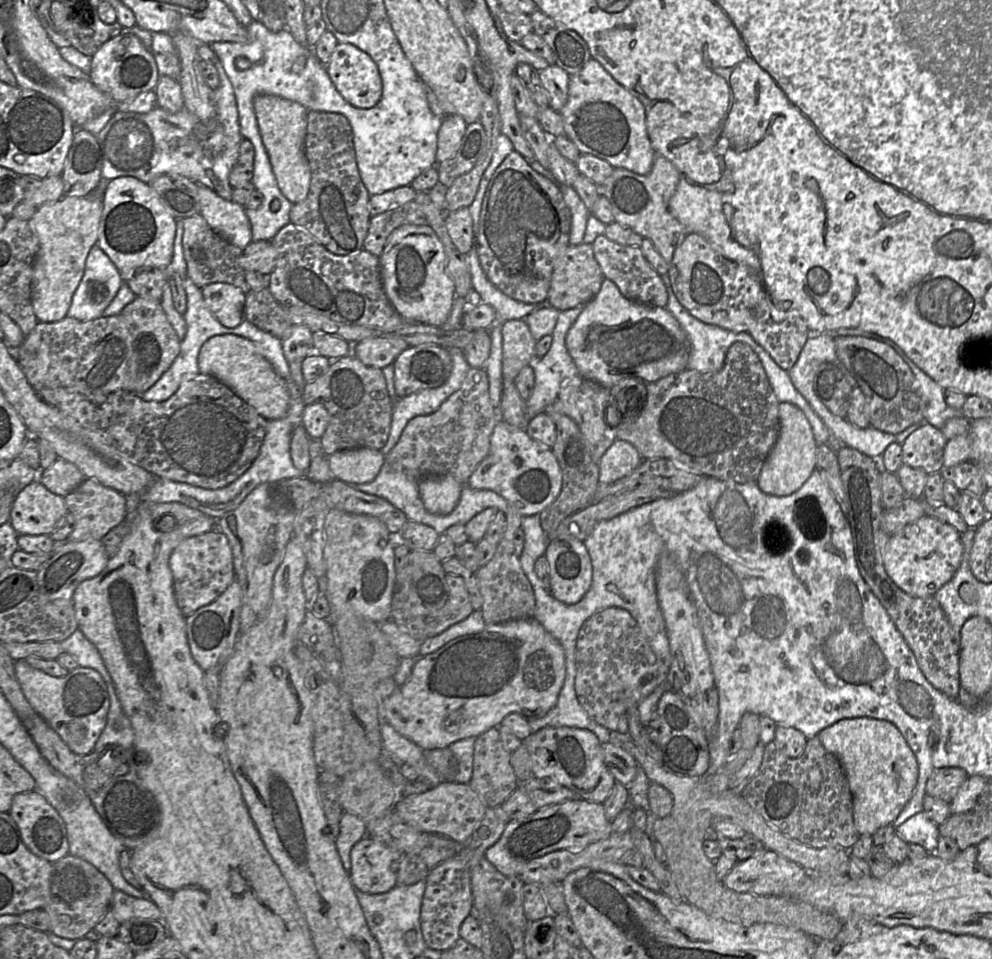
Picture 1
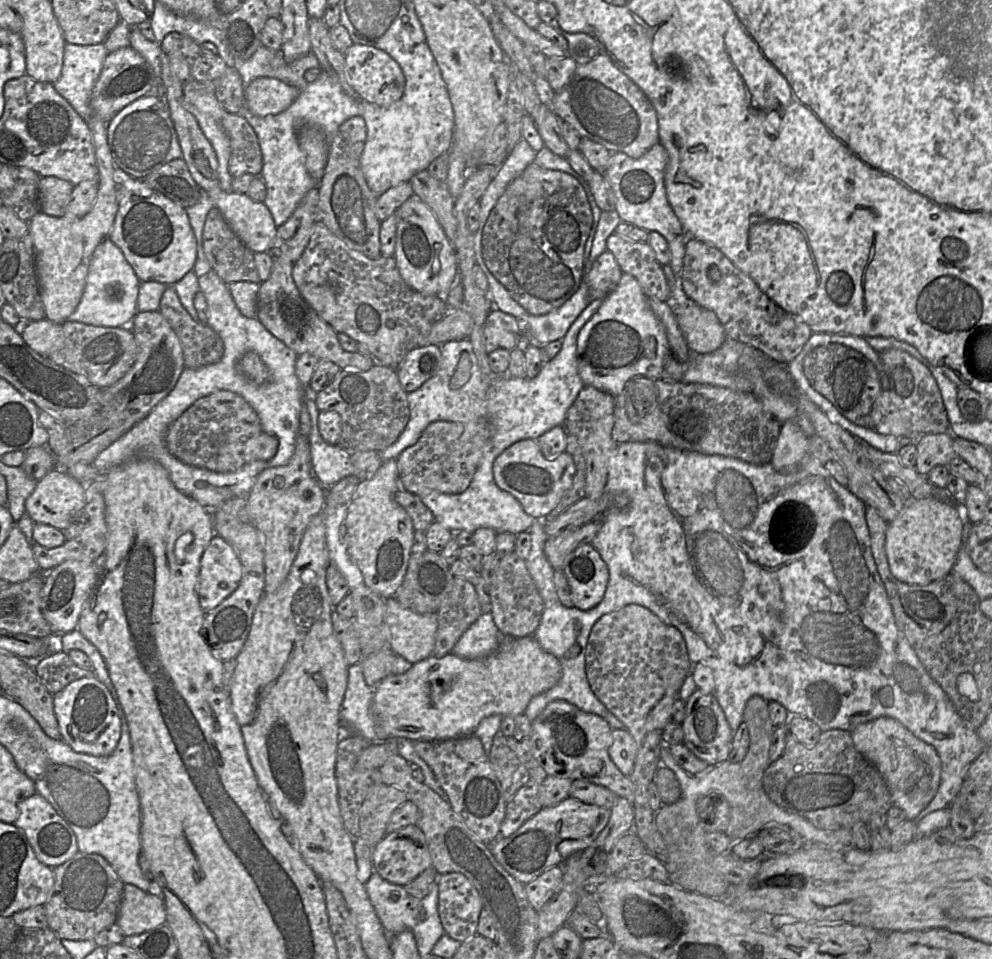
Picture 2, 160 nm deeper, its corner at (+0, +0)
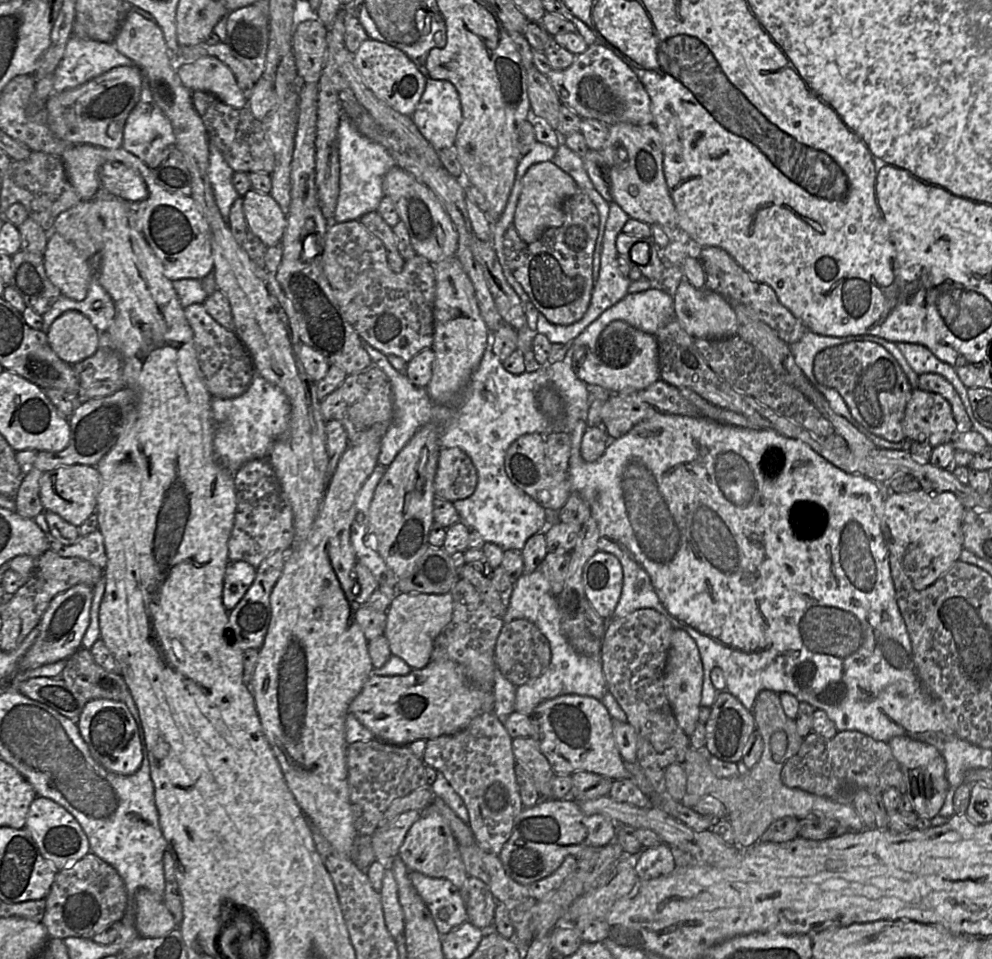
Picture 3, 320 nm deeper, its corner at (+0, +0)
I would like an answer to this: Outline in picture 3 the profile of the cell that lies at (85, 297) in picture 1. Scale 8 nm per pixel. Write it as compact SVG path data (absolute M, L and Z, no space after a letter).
M97 251L89 260L92 278L84 300L75 301L61 296L50 311L42 315L42 331L47 332L50 325L67 311L78 311L86 316L98 332L106 332L116 315L116 309L111 296L99 282L101 268L101 253Z

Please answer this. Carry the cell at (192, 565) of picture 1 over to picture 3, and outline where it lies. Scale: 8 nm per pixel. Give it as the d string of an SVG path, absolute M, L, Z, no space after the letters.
M244 561L229 562L225 571L222 602L231 611L243 598L256 575L256 569Z

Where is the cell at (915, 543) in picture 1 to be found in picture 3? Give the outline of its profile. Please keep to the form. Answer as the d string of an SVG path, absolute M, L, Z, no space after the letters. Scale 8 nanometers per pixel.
M918 489L907 493L889 492L884 498L882 516L882 532L892 555L896 555L898 563L912 585L922 590L935 583L952 565L959 560L963 549L962 521L965 508L951 492L925 491Z

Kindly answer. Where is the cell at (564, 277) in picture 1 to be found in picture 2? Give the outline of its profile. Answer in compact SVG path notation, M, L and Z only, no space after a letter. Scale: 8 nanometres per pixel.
M605 251L585 272L583 283L588 287L589 301L604 300L619 284L623 272L614 255Z

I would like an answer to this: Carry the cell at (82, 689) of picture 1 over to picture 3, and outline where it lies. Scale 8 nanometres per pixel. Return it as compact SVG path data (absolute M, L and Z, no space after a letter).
M109 699L88 701L80 714L77 726L91 757L106 770L121 775L131 775L140 768L143 760L144 737L142 742L136 722L124 702Z

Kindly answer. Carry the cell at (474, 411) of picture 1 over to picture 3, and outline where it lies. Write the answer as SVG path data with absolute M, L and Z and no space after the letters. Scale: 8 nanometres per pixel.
M441 448L434 479L436 498L454 502L468 498L478 476L470 457L460 448Z

